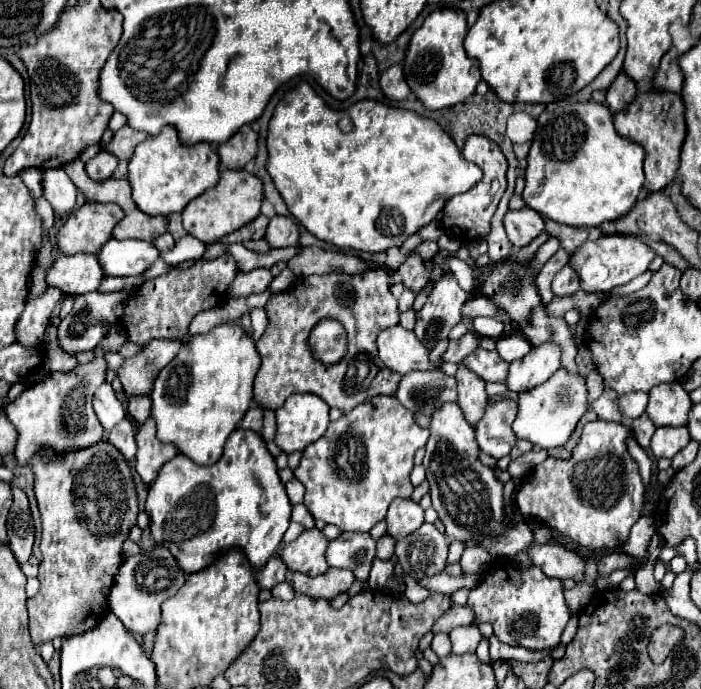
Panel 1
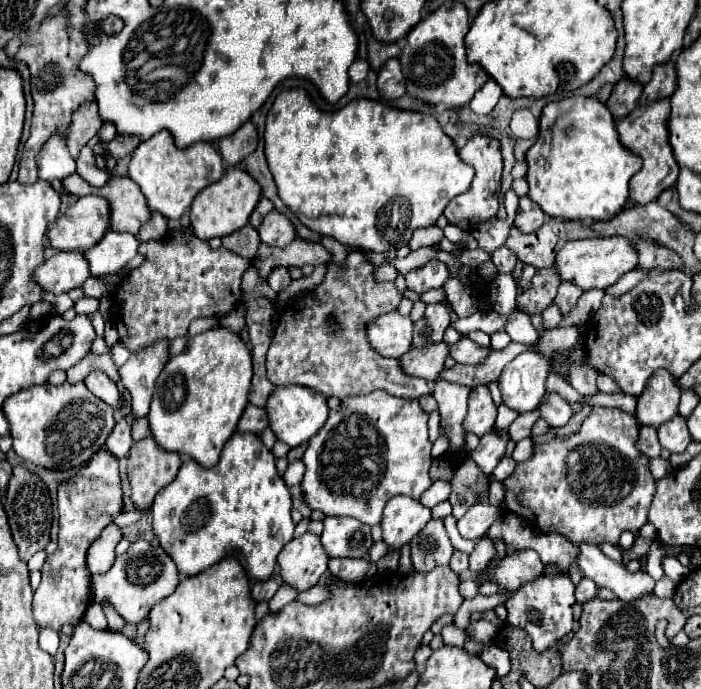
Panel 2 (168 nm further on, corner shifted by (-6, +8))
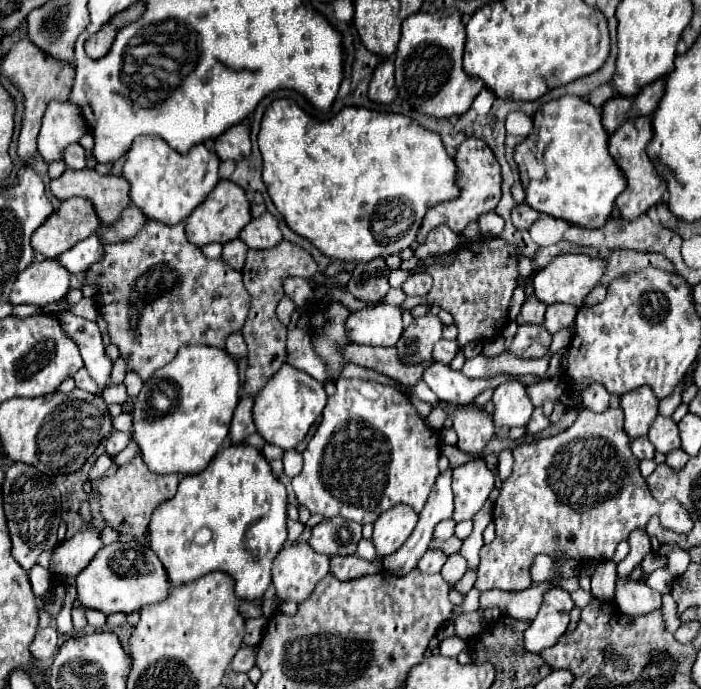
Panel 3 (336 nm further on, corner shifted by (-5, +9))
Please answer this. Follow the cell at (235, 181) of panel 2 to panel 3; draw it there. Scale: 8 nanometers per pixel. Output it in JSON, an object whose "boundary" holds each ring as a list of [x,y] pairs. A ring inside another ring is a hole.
{"boundary":[[[219,181],[215,185],[215,189],[209,193],[209,197],[191,213],[191,217],[187,219],[187,239],[197,245],[203,247],[207,243],[227,243],[231,239],[237,239],[241,229],[251,221],[251,213],[249,213],[249,201],[245,191],[235,185],[233,181]]]}

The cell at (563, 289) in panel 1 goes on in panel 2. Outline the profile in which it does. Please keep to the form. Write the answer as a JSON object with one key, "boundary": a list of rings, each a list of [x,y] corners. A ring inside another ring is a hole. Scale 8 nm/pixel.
{"boundary":[[[562,282],[556,294],[556,304],[560,308],[562,314],[568,314],[572,310],[572,306],[576,304],[576,300],[580,298],[582,290],[578,290],[578,286],[574,286],[574,282]]]}

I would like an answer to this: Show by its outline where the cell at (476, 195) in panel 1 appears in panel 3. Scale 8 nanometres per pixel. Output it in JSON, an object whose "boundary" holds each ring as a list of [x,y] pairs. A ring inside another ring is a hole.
{"boundary":[[[475,137],[465,139],[457,149],[455,165],[457,165],[457,187],[461,189],[461,193],[457,199],[445,201],[445,203],[429,209],[421,229],[417,233],[419,245],[423,245],[423,239],[429,235],[429,231],[439,225],[449,225],[455,233],[461,233],[467,223],[477,221],[483,213],[493,211],[501,199],[501,169],[499,169],[497,159],[493,157],[493,151],[485,145],[485,141],[475,139]]]}

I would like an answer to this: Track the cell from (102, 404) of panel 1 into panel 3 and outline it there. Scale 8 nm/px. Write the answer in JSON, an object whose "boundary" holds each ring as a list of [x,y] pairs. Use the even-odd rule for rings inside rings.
{"boundary":[[[73,313],[59,315],[59,321],[61,321],[61,327],[65,327],[65,333],[69,333],[69,337],[73,337],[73,341],[77,341],[77,347],[85,361],[87,371],[103,389],[109,379],[113,363],[105,355],[105,345],[101,341],[101,331],[99,331],[97,323],[75,317]]]}

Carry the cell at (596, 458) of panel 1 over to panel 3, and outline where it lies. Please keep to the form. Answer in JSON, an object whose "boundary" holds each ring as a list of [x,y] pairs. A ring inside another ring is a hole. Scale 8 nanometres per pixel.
{"boundary":[[[617,405],[603,413],[583,409],[569,429],[553,437],[517,445],[513,449],[513,471],[503,481],[493,507],[497,537],[481,549],[475,587],[479,591],[527,589],[533,583],[529,577],[529,565],[533,565],[533,557],[539,553],[559,559],[577,559],[583,563],[601,563],[613,557],[615,547],[625,541],[631,531],[645,529],[649,517],[659,513],[659,503],[651,497],[647,483],[639,473],[639,461],[633,457],[629,445],[631,439],[623,431],[623,409]]]}

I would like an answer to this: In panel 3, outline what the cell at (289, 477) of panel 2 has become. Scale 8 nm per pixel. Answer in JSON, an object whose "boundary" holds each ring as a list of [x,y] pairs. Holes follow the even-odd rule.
{"boundary":[[[295,449],[283,453],[283,467],[285,467],[285,475],[287,477],[295,477],[301,471],[301,465],[303,465],[301,453],[297,453]]]}

